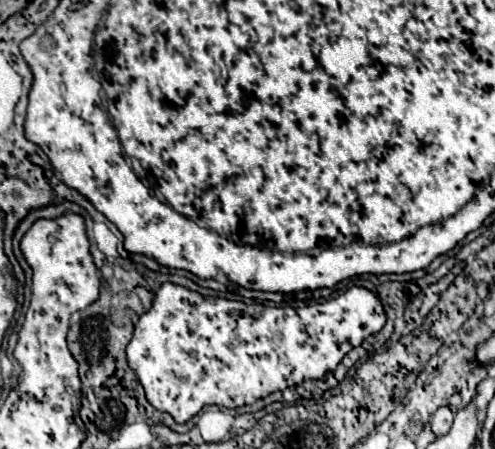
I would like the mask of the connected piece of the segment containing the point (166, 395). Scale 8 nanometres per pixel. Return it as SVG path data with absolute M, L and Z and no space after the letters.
M164 283L156 293L154 293L154 301L152 307L140 315L136 327L134 327L134 335L126 347L126 359L128 359L128 367L136 373L140 385L146 391L146 399L150 405L154 405L158 411L172 415L172 419L176 423L186 423L188 419L192 419L204 405L218 405L218 407L242 407L242 405L252 405L258 399L268 397L274 391L284 391L286 387L294 387L306 379L322 379L326 373L332 373L338 363L342 361L342 357L352 349L358 347L366 337L378 333L386 323L386 313L382 307L380 297L374 291L368 291L364 287L350 287L344 295L333 298L332 301L324 303L310 303L302 307L302 309L292 309L291 306L285 305L278 307L275 305L240 303L240 301L230 301L230 299L220 299L220 297L202 297L200 293L194 293L186 287L174 285L174 283Z

